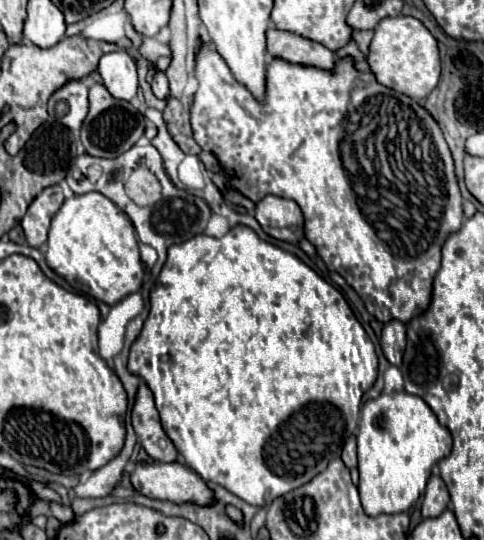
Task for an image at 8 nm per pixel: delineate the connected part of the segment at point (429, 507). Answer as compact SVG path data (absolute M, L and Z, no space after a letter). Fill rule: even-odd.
M433 475L427 481L427 491L423 497L423 507L421 513L423 517L439 517L447 507L449 507L449 491L439 475Z

